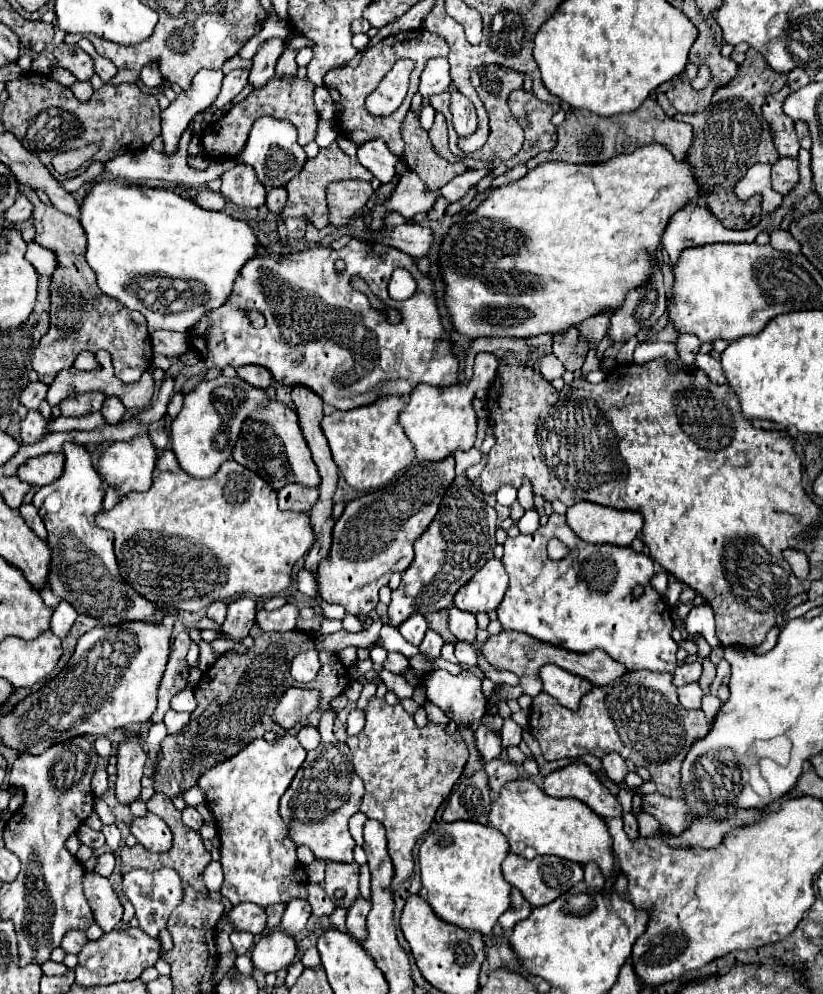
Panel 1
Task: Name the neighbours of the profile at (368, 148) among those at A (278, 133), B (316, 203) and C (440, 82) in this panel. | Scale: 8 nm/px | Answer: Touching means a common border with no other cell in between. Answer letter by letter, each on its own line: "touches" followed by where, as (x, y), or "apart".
A: apart
B: touches (364, 167)
C: apart

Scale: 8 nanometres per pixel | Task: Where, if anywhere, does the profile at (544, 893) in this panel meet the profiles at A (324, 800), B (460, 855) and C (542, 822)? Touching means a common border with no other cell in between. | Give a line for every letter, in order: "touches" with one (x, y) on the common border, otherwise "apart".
A: apart
B: touches (502, 872)
C: touches (546, 854)

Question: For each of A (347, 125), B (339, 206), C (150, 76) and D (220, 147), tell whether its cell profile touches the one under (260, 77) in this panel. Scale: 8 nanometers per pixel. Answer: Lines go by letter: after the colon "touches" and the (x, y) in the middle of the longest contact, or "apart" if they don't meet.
A: apart
B: apart
C: apart
D: touches (265, 85)

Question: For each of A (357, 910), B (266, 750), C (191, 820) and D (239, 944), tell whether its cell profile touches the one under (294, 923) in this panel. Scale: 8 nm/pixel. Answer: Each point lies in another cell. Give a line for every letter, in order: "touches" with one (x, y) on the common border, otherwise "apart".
A: apart
B: touches (295, 898)
C: apart
D: apart

